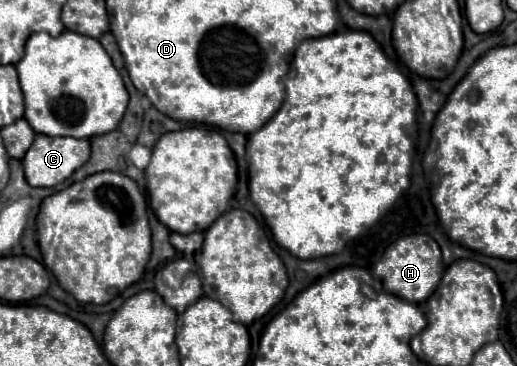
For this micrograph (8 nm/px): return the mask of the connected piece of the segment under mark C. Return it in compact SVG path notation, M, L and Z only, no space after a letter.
M36 135L30 151L26 151L22 165L26 173L26 181L32 187L54 187L68 179L78 167L82 167L90 157L90 141L88 139L74 139L74 137L50 137L50 135Z

